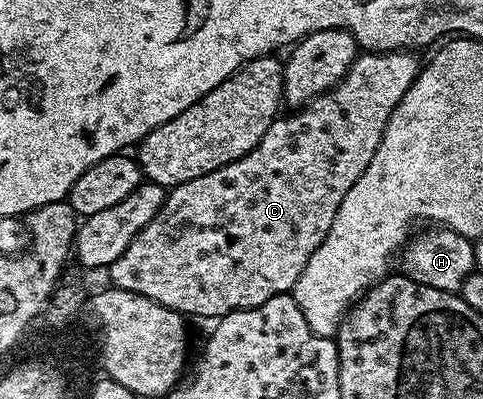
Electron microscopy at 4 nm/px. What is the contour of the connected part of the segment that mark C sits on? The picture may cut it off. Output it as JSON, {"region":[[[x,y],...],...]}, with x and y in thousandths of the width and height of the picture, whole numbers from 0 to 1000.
{"region":[[[845,125],[747,133],[729,153],[729,168],[720,173],[720,185],[698,216],[683,221],[673,236],[663,236],[636,266],[596,281],[605,286],[592,288],[594,283],[590,283],[586,291],[573,291],[559,311],[551,341],[542,341],[538,358],[518,381],[509,381],[509,391],[501,391],[443,431],[427,431],[427,441],[410,441],[402,451],[385,451],[385,461],[354,469],[342,484],[335,521],[327,521],[319,551],[311,551],[311,561],[302,561],[302,571],[294,571],[294,581],[286,581],[286,591],[277,591],[277,602],[265,614],[261,632],[253,632],[253,642],[244,642],[244,652],[236,652],[236,662],[222,669],[219,687],[232,694],[230,714],[242,727],[267,727],[280,737],[302,742],[344,772],[366,777],[371,787],[383,792],[408,787],[410,794],[433,797],[433,802],[458,797],[487,777],[507,777],[526,772],[534,762],[551,762],[551,752],[559,752],[567,742],[598,734],[613,714],[617,692],[625,692],[625,672],[634,672],[634,652],[642,652],[642,642],[650,642],[650,632],[667,612],[675,581],[683,581],[683,561],[692,561],[700,511],[708,511],[716,481],[725,481],[725,471],[733,471],[733,451],[741,451],[741,441],[749,441],[749,431],[758,431],[766,401],[774,401],[774,381],[783,381],[787,353],[795,326],[803,318],[803,303],[816,271],[828,258],[832,241],[841,241],[841,231],[857,211],[861,193],[870,188],[872,148],[861,148],[853,135],[859,133]]]}

